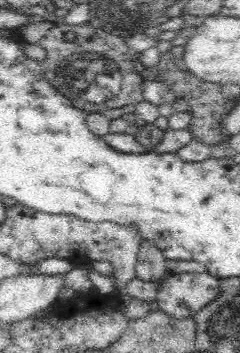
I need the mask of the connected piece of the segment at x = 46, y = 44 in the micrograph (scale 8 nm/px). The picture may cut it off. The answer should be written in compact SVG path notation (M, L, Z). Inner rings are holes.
M92 21L71 25L59 22L42 37L38 44L44 49L45 58L40 61L41 76L52 88L65 96L74 108L87 114L104 112L104 108L122 108L128 104L140 104L144 101L144 82L141 73L134 69L131 48L121 36L103 31Z

